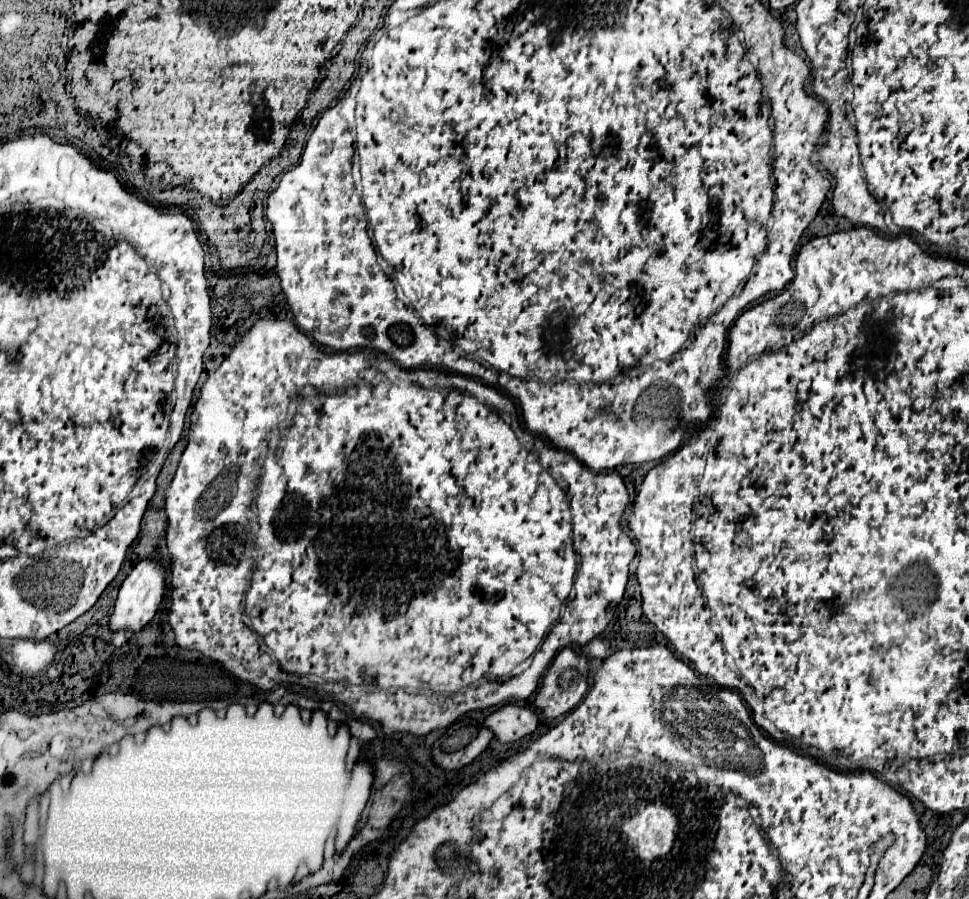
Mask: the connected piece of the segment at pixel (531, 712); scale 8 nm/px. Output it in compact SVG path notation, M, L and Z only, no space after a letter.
M520 704L502 706L500 710L492 712L486 718L486 728L490 728L494 738L502 744L510 744L524 738L526 734L534 732L536 726L538 726L536 710Z

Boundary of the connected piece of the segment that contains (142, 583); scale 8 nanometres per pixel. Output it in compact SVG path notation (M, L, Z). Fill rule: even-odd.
M156 560L138 562L120 586L114 610L110 614L110 630L112 632L128 630L132 634L144 630L150 624L150 620L154 618L154 614L162 602L162 596L164 596L164 568L162 568L162 564L158 564Z

